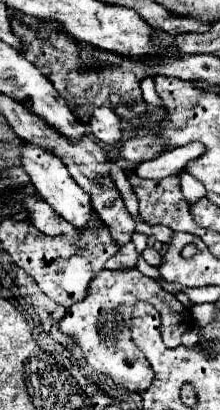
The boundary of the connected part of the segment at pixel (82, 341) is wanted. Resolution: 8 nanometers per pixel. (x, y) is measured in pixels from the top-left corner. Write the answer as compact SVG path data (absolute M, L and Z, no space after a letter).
M102 269L90 283L84 301L74 303L60 323L60 329L74 337L76 343L86 353L88 365L106 373L114 383L124 385L128 391L142 393L152 385L154 373L144 353L130 339L130 315L138 301L150 301L162 317L162 339L166 347L178 347L184 331L192 327L192 315L182 303L170 293L166 293L154 279L144 277L138 269L110 271Z

